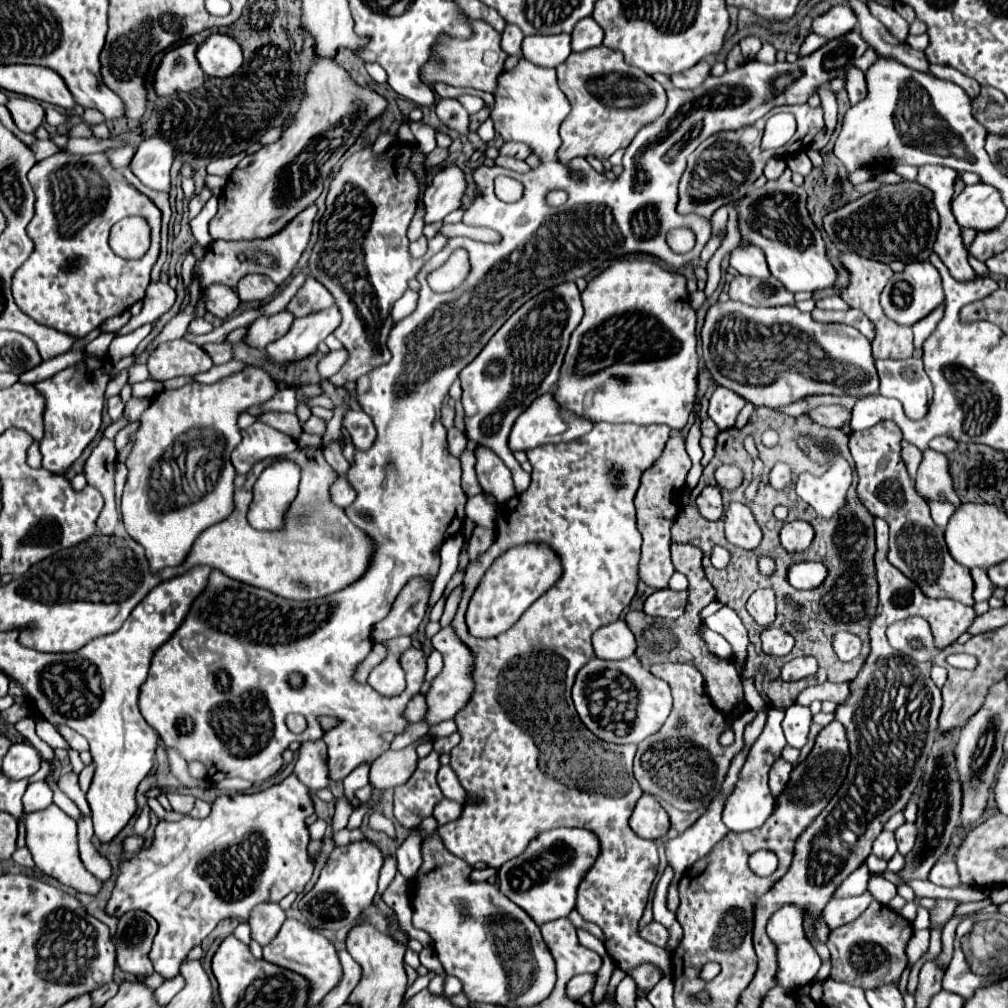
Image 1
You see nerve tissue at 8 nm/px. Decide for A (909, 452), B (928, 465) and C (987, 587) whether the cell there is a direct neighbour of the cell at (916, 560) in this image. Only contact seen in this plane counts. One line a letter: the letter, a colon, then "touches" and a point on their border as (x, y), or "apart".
A: touches (904, 462)
B: touches (918, 493)
C: touches (973, 585)

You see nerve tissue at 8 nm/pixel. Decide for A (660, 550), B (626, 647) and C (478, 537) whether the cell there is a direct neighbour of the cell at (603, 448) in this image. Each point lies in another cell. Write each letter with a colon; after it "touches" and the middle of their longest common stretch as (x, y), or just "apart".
A: touches (636, 509)
B: touches (597, 629)
C: touches (488, 549)

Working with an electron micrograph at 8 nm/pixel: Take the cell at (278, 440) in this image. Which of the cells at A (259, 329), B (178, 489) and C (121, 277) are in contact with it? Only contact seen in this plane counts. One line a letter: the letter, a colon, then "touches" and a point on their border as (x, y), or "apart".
A: apart
B: touches (233, 450)
C: apart

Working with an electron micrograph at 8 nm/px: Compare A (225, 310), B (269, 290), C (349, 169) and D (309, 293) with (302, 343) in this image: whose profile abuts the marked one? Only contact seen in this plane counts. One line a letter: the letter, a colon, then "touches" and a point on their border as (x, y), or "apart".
A: apart
B: apart
C: touches (340, 317)
D: touches (315, 312)

